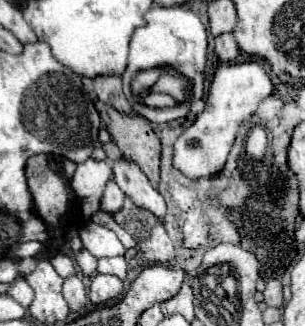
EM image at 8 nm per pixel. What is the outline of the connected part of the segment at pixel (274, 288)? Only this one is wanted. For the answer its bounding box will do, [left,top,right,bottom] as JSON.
[264,279,284,307]

